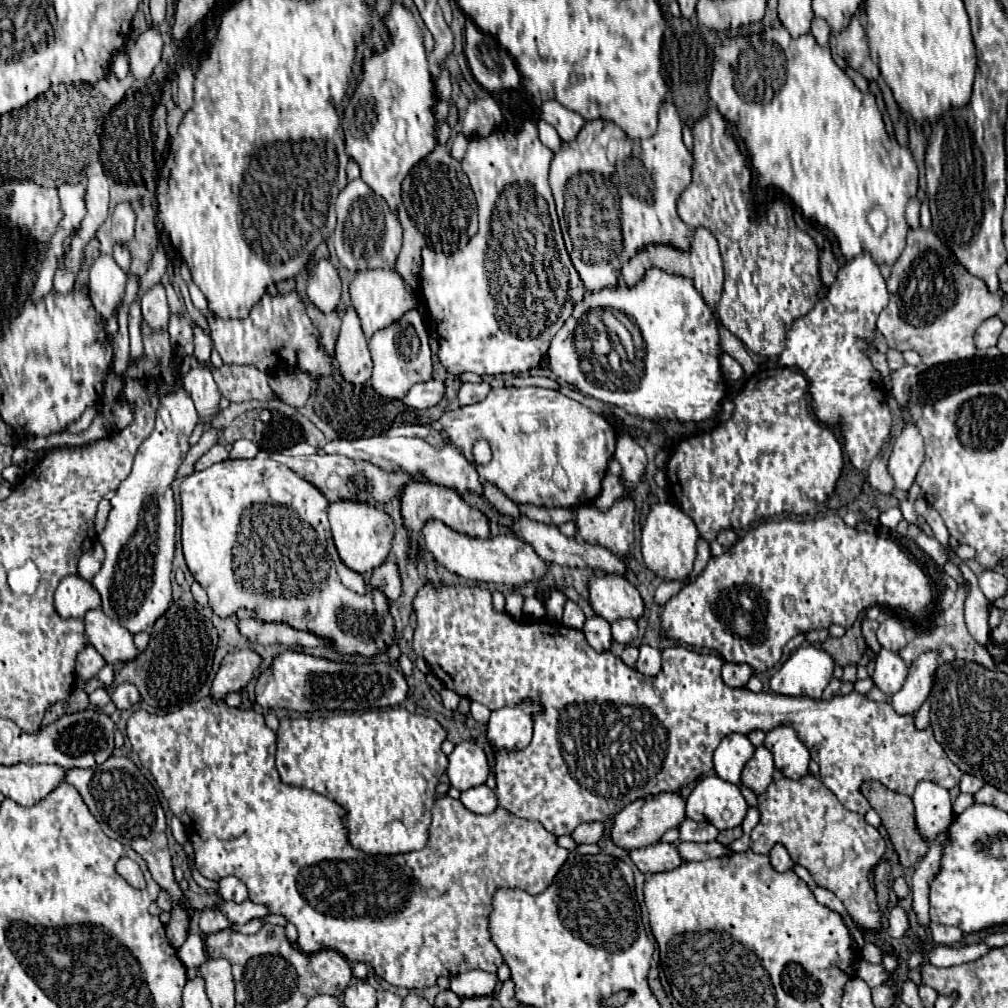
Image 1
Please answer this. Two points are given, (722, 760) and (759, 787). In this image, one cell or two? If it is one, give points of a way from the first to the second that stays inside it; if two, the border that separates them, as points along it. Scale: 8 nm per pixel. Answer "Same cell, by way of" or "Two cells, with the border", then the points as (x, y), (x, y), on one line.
Two cells, with the border (740, 783), (743, 769), (745, 768), (747, 761), (749, 761), (749, 759), (751, 759), (751, 757), (754, 755), (756, 748)

